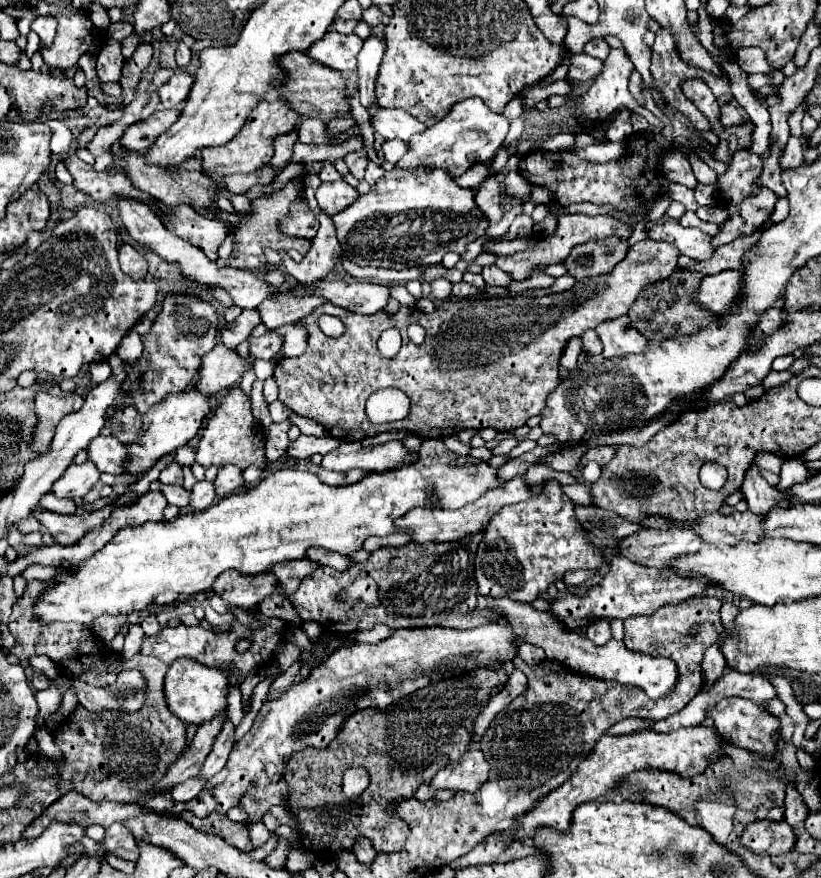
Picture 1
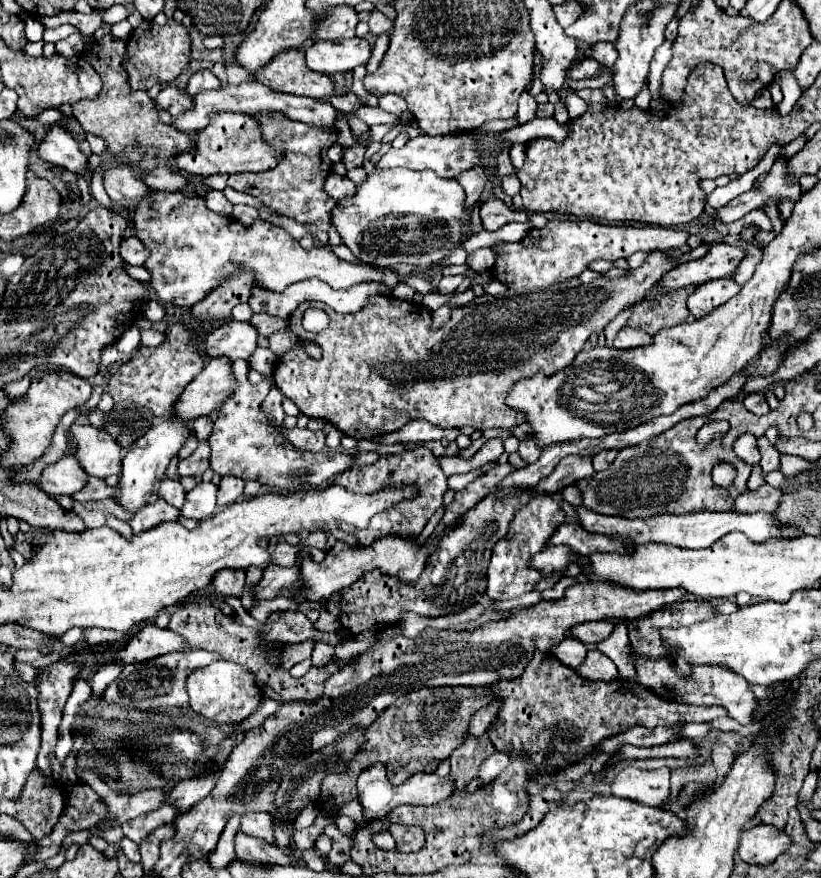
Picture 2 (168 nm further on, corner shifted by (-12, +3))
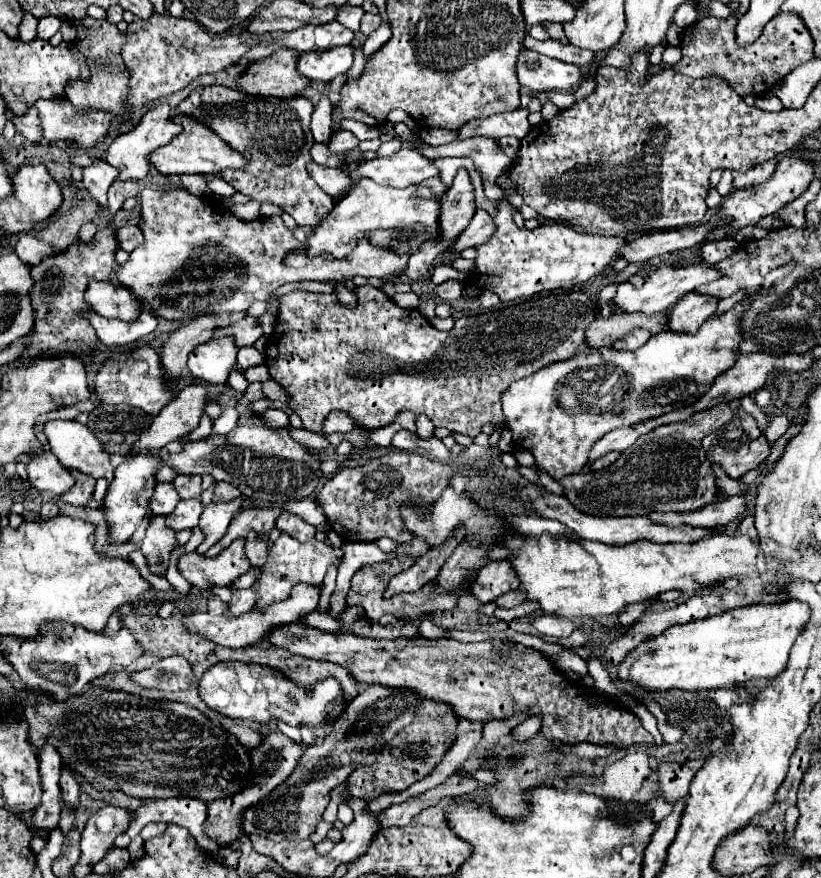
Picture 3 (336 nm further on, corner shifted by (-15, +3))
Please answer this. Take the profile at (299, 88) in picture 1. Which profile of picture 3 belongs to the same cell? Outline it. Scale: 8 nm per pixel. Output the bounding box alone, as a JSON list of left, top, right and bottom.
[238,47,310,97]

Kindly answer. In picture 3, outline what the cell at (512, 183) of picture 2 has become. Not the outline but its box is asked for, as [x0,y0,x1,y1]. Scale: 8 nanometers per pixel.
[474,187,628,304]

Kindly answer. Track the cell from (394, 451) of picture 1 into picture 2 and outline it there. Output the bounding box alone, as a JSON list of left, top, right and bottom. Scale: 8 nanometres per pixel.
[209,369,351,491]

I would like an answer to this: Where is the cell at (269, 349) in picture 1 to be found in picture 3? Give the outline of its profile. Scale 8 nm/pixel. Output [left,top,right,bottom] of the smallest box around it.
[244,363,270,383]

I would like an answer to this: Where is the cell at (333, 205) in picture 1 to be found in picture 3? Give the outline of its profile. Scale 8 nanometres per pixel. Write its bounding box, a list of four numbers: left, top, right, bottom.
[308,163,352,197]

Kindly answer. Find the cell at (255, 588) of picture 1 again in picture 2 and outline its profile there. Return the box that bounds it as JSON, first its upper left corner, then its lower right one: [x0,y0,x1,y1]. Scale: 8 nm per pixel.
[211,568,245,597]

